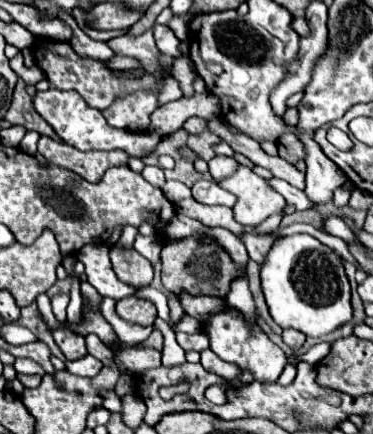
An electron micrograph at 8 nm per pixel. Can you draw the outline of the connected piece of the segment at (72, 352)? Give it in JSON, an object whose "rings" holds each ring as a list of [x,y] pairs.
{"rings":[[[62,324],[56,330],[52,330],[52,338],[58,344],[58,348],[64,352],[66,360],[78,360],[78,358],[84,358],[86,356],[84,338],[72,334],[66,324]]]}

